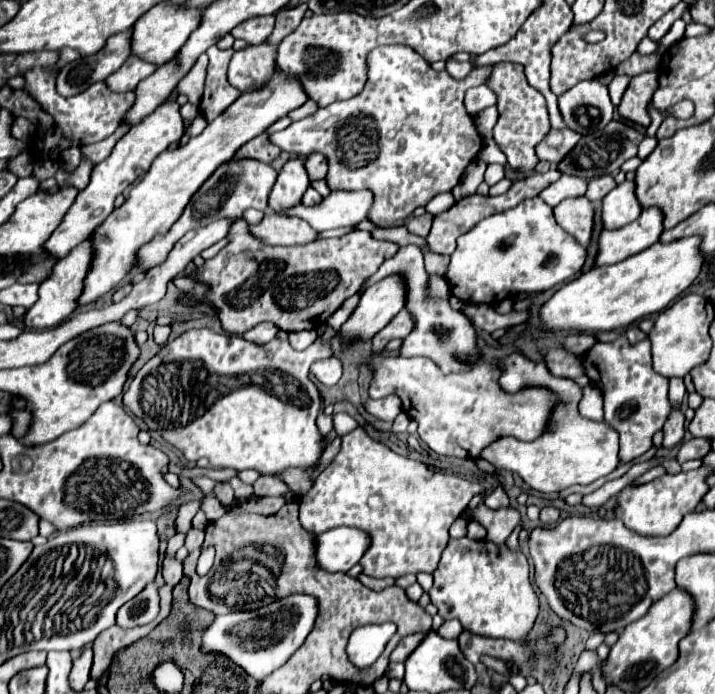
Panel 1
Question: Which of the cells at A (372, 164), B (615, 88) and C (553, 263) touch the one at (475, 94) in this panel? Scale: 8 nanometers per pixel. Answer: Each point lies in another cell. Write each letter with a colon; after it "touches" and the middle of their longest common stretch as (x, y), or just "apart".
A: touches (463, 98)
B: apart
C: apart

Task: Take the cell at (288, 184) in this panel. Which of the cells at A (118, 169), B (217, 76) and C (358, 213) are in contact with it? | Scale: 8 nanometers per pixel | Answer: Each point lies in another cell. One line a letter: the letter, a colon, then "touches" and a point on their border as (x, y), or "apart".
A: apart
B: apart
C: touches (292, 207)

